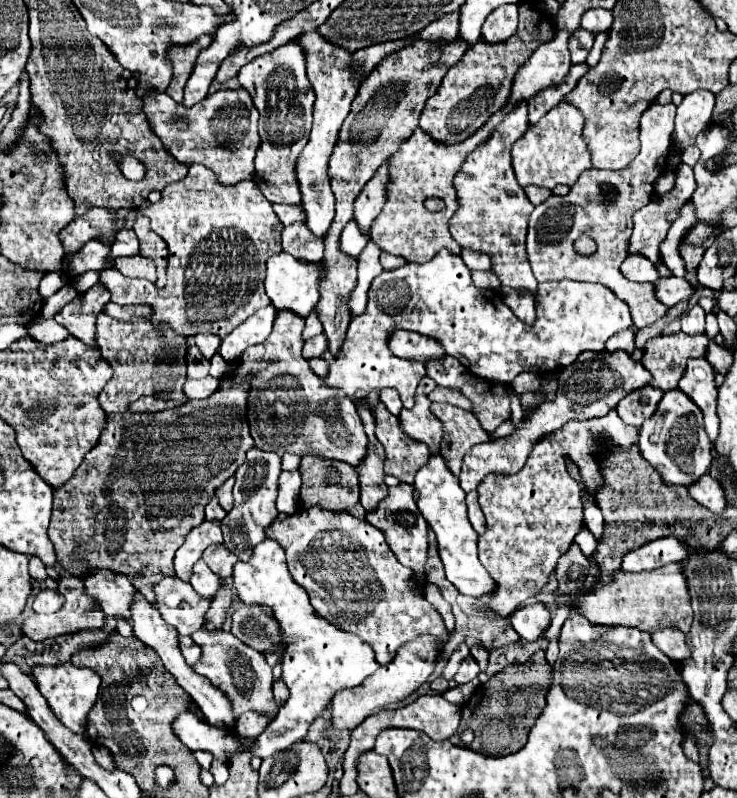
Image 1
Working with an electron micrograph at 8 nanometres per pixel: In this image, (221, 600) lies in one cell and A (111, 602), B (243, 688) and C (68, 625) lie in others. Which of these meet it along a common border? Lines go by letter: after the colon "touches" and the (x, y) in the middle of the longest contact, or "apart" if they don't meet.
A: apart
B: touches (212, 629)
C: apart

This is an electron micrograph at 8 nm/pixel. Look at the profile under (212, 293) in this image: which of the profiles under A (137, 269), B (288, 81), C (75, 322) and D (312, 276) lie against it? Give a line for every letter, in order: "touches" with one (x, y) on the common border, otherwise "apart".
A: touches (131, 277)
B: touches (261, 191)
C: touches (106, 289)
D: touches (265, 273)

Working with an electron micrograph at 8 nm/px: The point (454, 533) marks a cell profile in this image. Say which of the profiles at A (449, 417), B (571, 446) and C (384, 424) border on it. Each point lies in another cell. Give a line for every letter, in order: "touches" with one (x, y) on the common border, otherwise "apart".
A: touches (447, 464)
B: touches (485, 569)
C: touches (419, 469)

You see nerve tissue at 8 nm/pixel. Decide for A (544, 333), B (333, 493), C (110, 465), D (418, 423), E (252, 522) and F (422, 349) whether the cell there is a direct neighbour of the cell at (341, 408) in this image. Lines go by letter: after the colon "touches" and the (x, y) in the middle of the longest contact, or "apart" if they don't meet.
A: touches (337, 389)
B: touches (330, 458)
C: touches (247, 400)
D: apart
E: touches (267, 450)
F: apart

